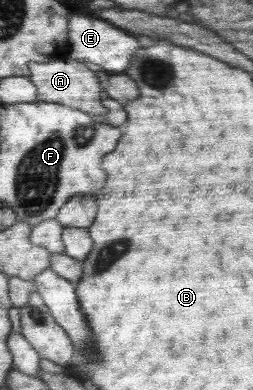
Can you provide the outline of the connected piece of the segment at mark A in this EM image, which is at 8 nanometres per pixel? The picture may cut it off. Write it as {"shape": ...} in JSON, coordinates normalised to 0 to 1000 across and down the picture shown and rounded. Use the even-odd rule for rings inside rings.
{"shape":[[[269,144],[257,151],[186,162],[123,162],[115,174],[119,195],[111,200],[123,213],[138,215],[146,259],[281,272],[281,279],[328,282],[364,297],[423,290],[423,277],[399,269],[391,203],[375,197],[375,185],[356,179],[328,159]]]}

